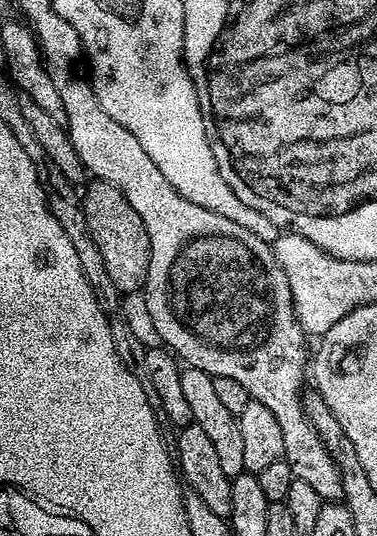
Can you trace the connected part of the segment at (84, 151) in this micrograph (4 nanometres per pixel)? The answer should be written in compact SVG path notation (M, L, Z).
M62 47L55 51L47 50L44 55L46 72L60 93L66 114L64 126L85 170L94 179L102 179L120 189L128 204L136 209L144 221L151 243L144 294L148 314L156 324L156 333L160 333L162 343L185 366L204 369L204 373L215 379L228 377L244 385L253 402L268 405L280 424L280 433L284 433L284 458L294 478L316 489L324 501L341 500L342 478L336 461L332 461L324 441L320 441L316 429L306 416L302 382L308 379L308 336L298 323L292 289L288 285L288 277L284 277L284 269L276 261L273 246L260 241L256 233L248 233L248 229L236 225L236 221L228 221L228 217L220 217L220 213L212 213L212 209L192 205L192 201L180 197L180 193L168 185L168 177L156 169L152 157L140 149L140 141L136 141L136 137L132 137L132 133L128 133L120 121L112 121L112 117L104 113L89 78L83 72L82 75L78 72L80 55L75 51L65 51Z

